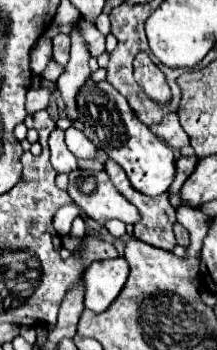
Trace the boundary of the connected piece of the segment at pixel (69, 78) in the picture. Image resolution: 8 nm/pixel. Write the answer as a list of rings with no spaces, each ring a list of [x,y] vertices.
[[[72,25],[74,31],[72,31],[72,51],[70,51],[70,61],[64,69],[64,73],[58,77],[56,85],[60,89],[60,95],[64,99],[64,113],[70,121],[76,121],[80,115],[78,115],[78,105],[76,105],[76,97],[82,89],[82,85],[86,83],[88,75],[90,75],[90,69],[88,69],[88,59],[90,59],[90,53],[82,41],[82,35],[80,35],[80,27],[78,25]]]

